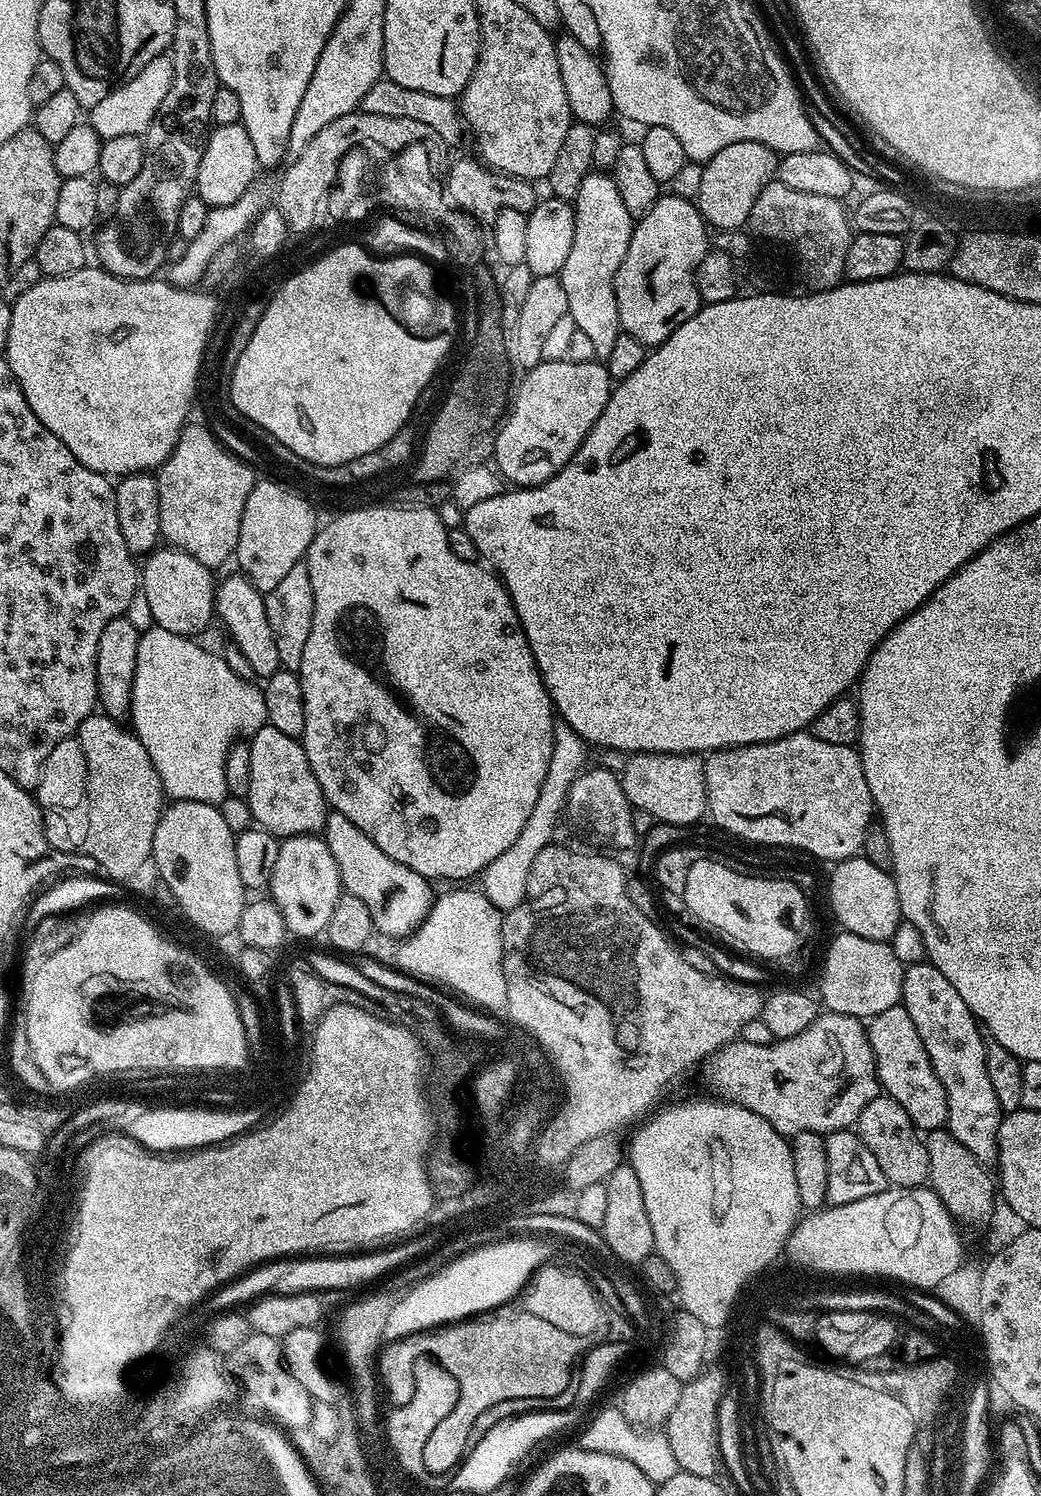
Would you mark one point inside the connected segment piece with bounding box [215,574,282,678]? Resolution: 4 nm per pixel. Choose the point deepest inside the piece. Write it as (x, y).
(240, 606)

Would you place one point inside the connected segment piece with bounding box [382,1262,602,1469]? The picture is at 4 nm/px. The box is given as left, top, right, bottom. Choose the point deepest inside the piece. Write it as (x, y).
(530, 1347)

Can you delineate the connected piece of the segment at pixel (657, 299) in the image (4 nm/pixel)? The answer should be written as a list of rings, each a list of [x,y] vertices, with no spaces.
[[[673,194],[661,195],[659,200],[650,206],[645,216],[635,221],[622,266],[618,266],[616,275],[616,301],[620,315],[620,327],[627,335],[638,338],[645,346],[655,346],[666,342],[682,322],[686,322],[702,307],[702,301],[696,285],[696,267],[710,250],[706,221],[700,209],[692,200]]]

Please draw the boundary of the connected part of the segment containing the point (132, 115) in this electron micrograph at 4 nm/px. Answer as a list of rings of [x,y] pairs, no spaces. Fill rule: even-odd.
[[[167,55],[154,58],[130,78],[130,82],[120,84],[98,106],[90,109],[90,123],[93,130],[100,135],[101,141],[118,138],[118,134],[134,134],[143,137],[156,117],[158,106],[162,106],[162,98],[170,94],[170,82],[174,82],[174,66]]]

